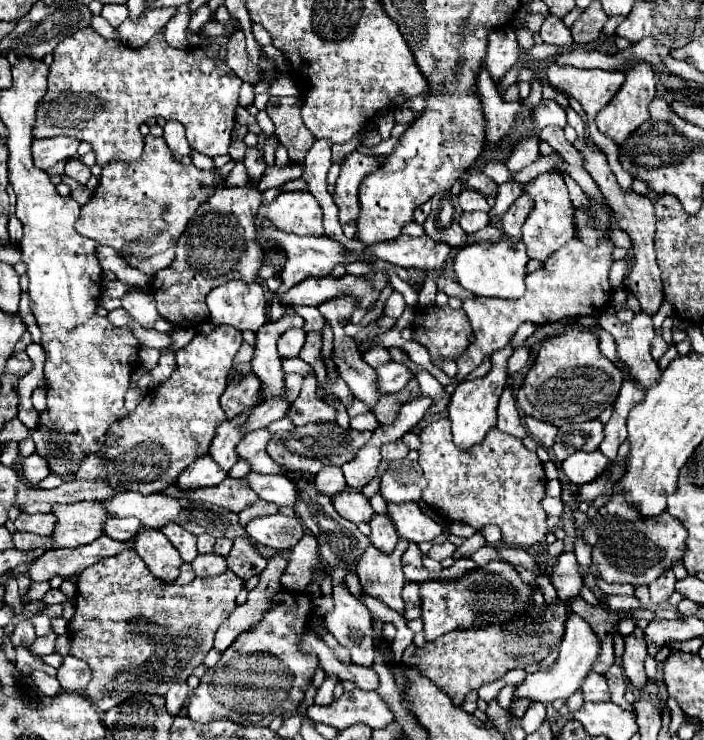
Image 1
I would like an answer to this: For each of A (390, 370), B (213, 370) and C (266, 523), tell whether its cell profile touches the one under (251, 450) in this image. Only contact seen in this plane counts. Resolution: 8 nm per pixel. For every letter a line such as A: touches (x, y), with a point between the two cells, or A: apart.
A: apart
B: apart
C: apart

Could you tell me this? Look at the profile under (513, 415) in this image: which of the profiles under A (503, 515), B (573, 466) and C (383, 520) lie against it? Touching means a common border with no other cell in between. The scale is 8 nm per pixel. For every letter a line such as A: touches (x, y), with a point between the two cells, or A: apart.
A: touches (508, 433)
B: apart
C: apart

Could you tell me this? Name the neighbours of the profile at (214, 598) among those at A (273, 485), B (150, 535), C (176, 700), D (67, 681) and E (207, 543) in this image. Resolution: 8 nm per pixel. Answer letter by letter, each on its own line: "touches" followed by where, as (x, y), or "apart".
A: apart
B: touches (149, 569)
C: touches (171, 682)
D: touches (87, 665)
E: apart

